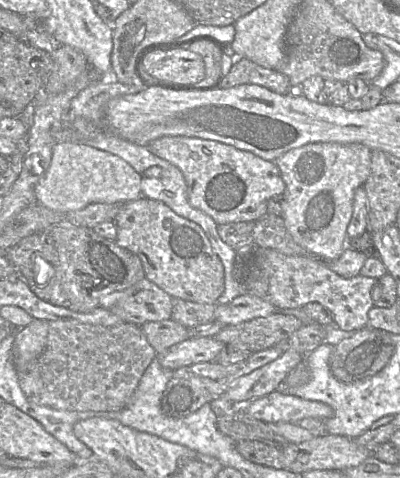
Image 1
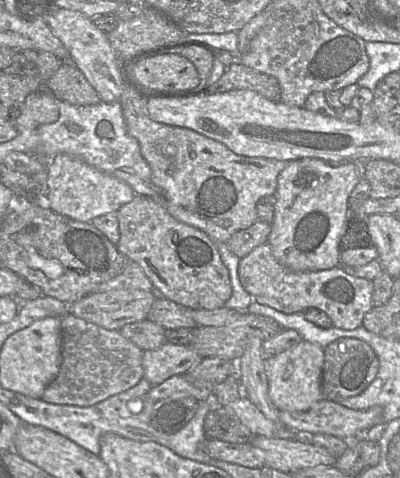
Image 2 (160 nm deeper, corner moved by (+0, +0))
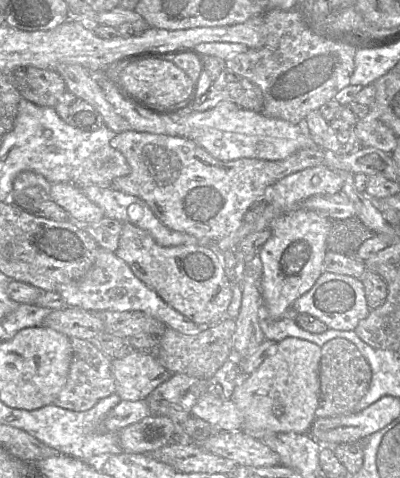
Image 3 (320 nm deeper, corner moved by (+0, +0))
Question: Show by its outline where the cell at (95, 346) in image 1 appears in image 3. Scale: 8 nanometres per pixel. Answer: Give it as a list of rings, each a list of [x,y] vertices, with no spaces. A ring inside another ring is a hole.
[[[70,338],[73,350],[69,376],[66,385],[57,396],[54,404],[73,411],[89,410],[98,401],[116,393],[112,374],[112,359],[99,350],[90,340]]]

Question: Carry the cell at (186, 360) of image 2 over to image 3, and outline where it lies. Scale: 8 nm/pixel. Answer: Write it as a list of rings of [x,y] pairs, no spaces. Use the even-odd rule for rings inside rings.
[[[136,351],[122,358],[112,359],[111,369],[116,394],[123,401],[145,400],[155,388],[173,375],[155,354]]]

